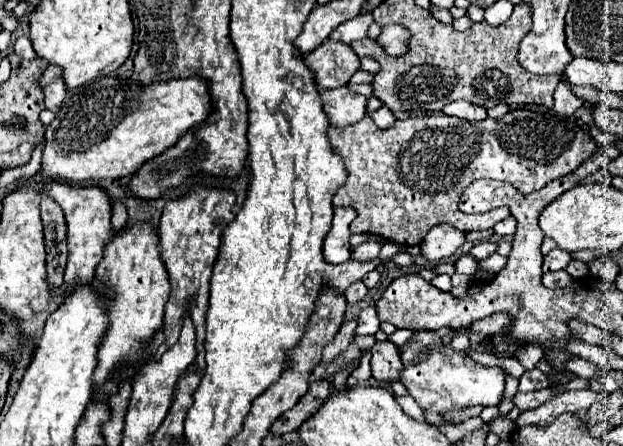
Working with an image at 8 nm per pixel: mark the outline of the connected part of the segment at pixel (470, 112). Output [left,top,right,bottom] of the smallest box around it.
[442,102,488,120]

